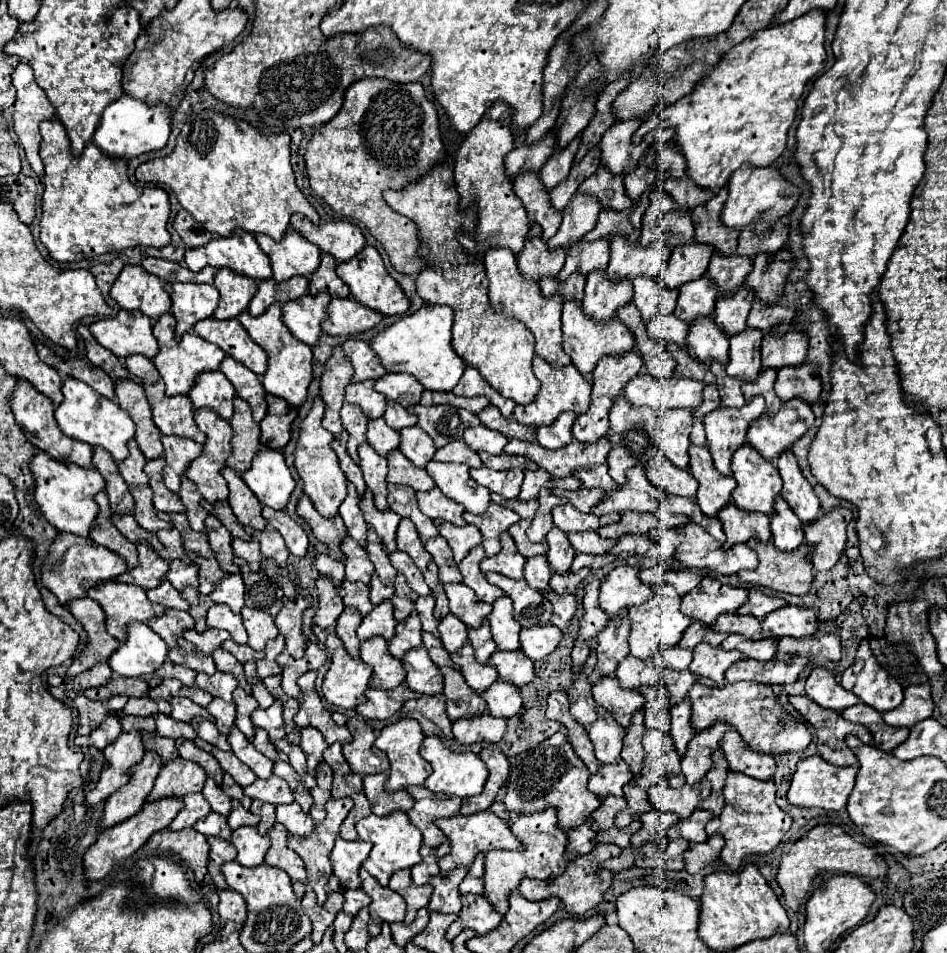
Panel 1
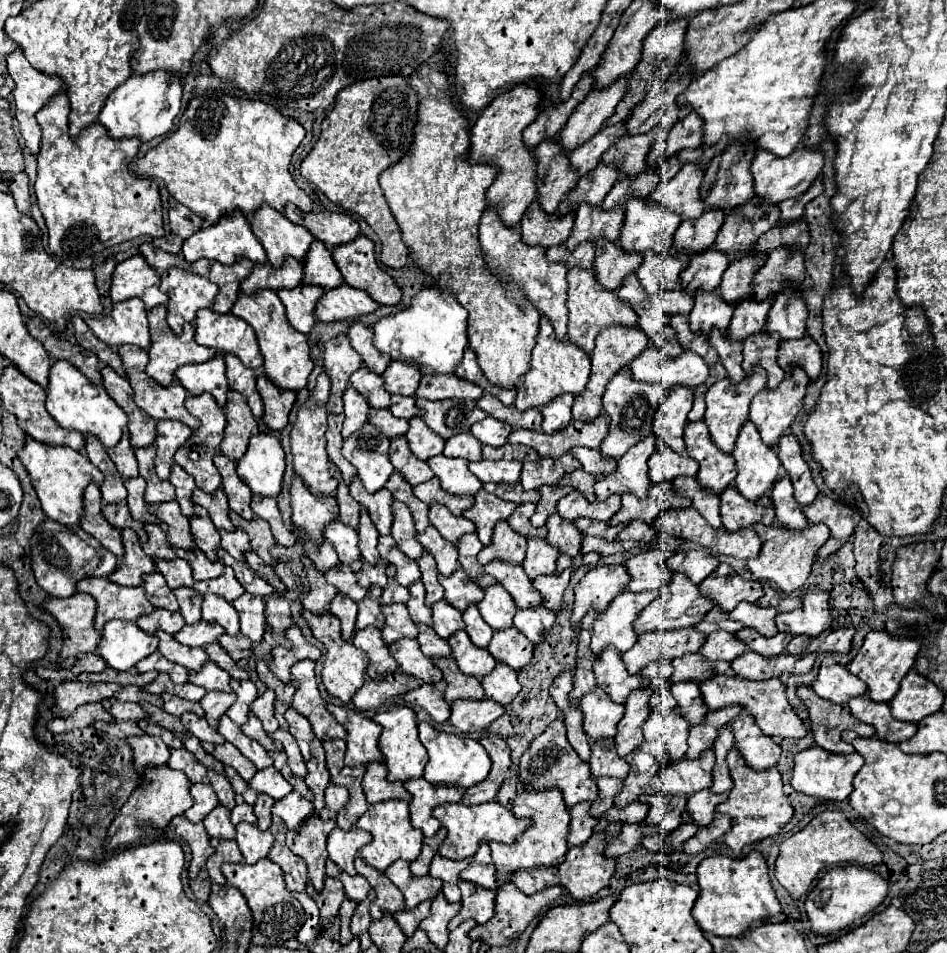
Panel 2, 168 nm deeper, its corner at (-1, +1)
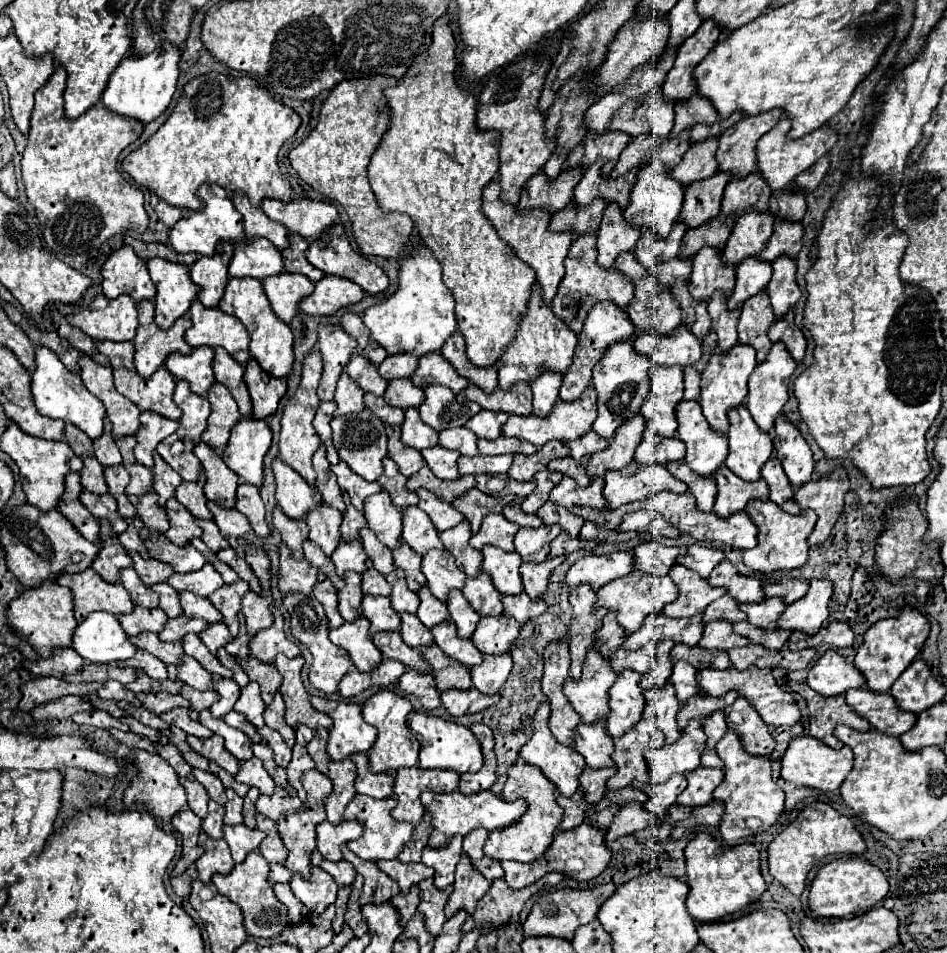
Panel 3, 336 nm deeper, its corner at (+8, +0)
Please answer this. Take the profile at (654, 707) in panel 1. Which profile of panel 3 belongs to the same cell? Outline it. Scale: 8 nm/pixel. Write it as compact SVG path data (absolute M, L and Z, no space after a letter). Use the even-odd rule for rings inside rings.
M670 640L658 642L656 658L652 660L650 670L648 670L648 672L642 676L642 680L640 680L640 688L644 690L644 694L646 694L646 690L656 690L656 688L666 686L666 682L668 682L668 678L670 678L670 674L672 674L672 664L670 664L670 660L668 660L672 646L674 646L674 644L672 644Z

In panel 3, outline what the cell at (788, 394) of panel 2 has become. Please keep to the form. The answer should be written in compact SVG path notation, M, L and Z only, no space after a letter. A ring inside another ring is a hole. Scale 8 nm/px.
M772 344L772 350L768 352L766 360L760 366L756 366L754 374L750 376L746 408L760 430L770 432L776 418L782 416L782 406L788 402L788 382L790 382L790 376L794 374L794 370L796 370L796 362L790 358L786 348L780 344Z

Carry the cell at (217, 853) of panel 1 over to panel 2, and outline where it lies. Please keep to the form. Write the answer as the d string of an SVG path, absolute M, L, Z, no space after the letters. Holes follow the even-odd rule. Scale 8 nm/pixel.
M211 839L211 845L215 847L215 853L207 859L207 871L211 875L211 879L219 885L225 885L225 877L221 873L221 865L223 863L239 863L243 861L241 851L237 847L237 843L233 839Z

